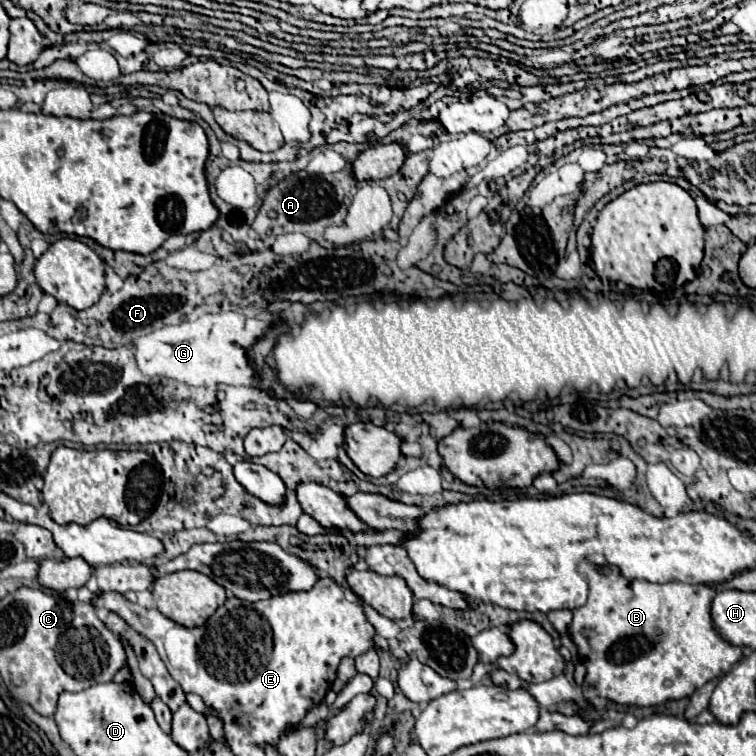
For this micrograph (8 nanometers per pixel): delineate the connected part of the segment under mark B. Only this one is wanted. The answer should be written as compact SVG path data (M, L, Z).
M580 562L578 572L586 576L590 592L586 604L572 610L568 636L574 642L582 664L586 666L582 684L584 698L592 700L600 696L616 704L658 706L666 700L692 696L696 688L702 688L706 682L728 674L728 670L740 660L742 650L724 642L712 626L710 606L716 590L704 584L650 584L646 580L626 580L624 576L618 576L616 567L611 567L608 572L600 572L588 562Z

